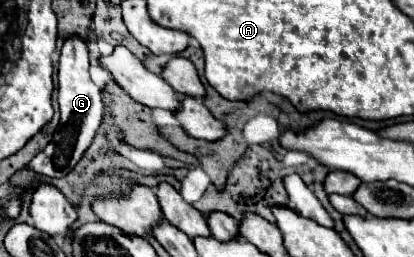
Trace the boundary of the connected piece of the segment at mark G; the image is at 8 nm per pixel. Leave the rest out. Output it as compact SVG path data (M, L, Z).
M70 36L62 46L58 64L58 104L60 104L60 126L54 132L52 142L34 156L28 164L34 172L48 178L66 176L90 146L100 122L102 122L102 92L88 74L88 48L80 36Z

